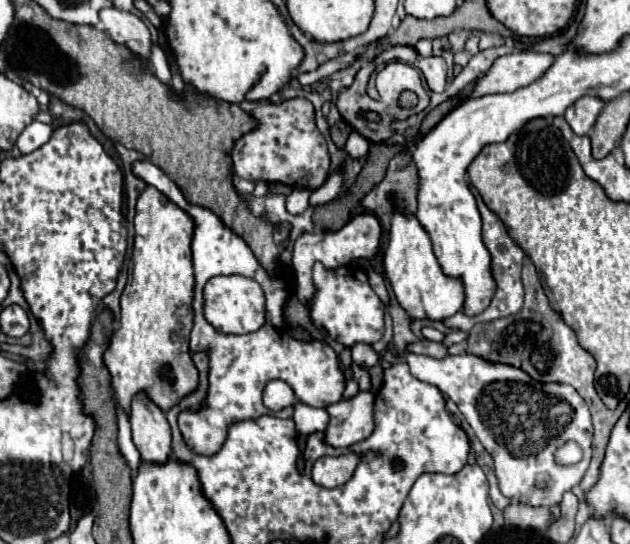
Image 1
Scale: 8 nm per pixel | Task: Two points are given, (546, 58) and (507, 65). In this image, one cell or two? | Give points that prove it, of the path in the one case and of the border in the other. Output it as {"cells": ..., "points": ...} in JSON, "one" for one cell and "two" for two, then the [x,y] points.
{"cells":"one","points":[[522,56]]}

